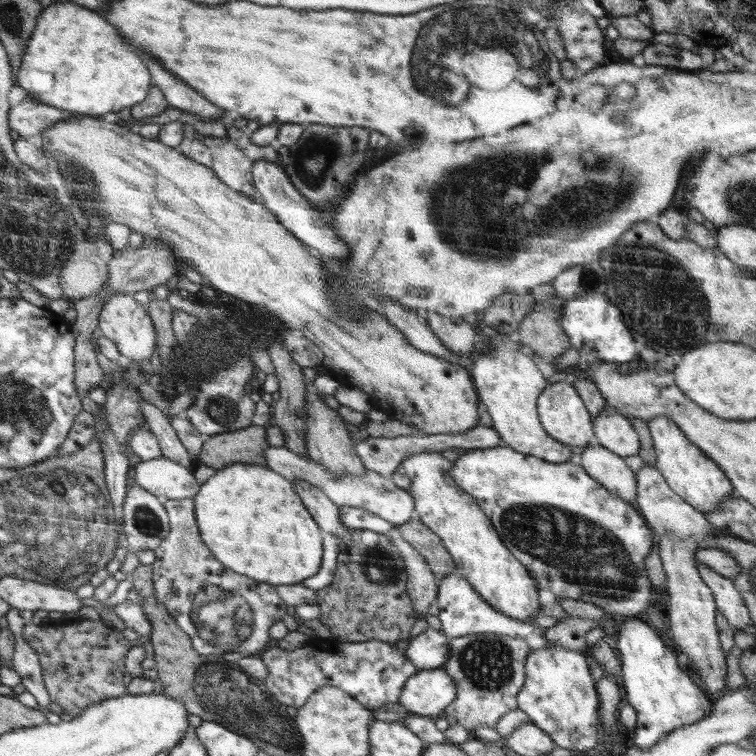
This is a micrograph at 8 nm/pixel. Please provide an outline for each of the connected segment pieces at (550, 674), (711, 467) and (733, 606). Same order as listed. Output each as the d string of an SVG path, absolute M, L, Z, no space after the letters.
M542 646L532 651L525 664L525 684L517 695L517 708L528 716L530 723L546 733L556 744L557 752L561 748L584 752L596 746L600 721L598 721L598 693L594 688L594 679L590 674L590 667L586 656L578 651L566 650L560 646Z
M660 415L650 419L648 424L649 433L653 440L653 447L656 451L655 467L660 470L662 476L668 482L668 485L682 500L689 501L694 508L702 512L712 512L714 509L721 507L721 504L730 496L734 495L733 483L727 476L726 472L720 468L719 464L712 460L698 445L695 445L670 417Z
M701 566L701 576L705 584L713 590L714 598L717 600L718 610L726 618L733 630L744 630L754 634L750 612L734 588L732 579L724 578L710 567Z

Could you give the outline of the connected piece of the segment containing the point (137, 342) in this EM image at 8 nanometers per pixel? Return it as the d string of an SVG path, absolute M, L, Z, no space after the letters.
M116 294L107 299L108 306L104 307L99 322L99 332L118 343L120 352L135 361L150 361L156 352L158 342L157 325L153 316L138 302L134 295Z

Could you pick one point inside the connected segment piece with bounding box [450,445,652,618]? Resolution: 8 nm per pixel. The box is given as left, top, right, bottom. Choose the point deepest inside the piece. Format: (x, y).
(579, 540)

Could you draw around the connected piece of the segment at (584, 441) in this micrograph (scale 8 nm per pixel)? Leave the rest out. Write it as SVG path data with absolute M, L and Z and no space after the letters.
M558 378L548 382L548 386L541 392L537 400L537 411L540 413L541 423L545 431L549 433L554 440L573 446L585 446L593 441L593 419L586 408L577 389L569 381L561 381Z

